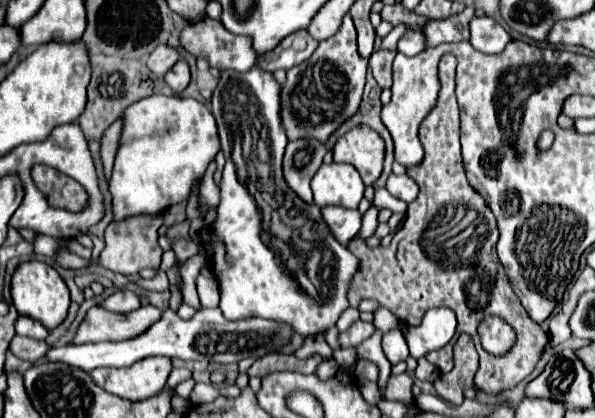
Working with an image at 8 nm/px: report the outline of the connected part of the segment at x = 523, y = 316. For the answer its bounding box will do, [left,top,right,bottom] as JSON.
[348,54,548,394]

